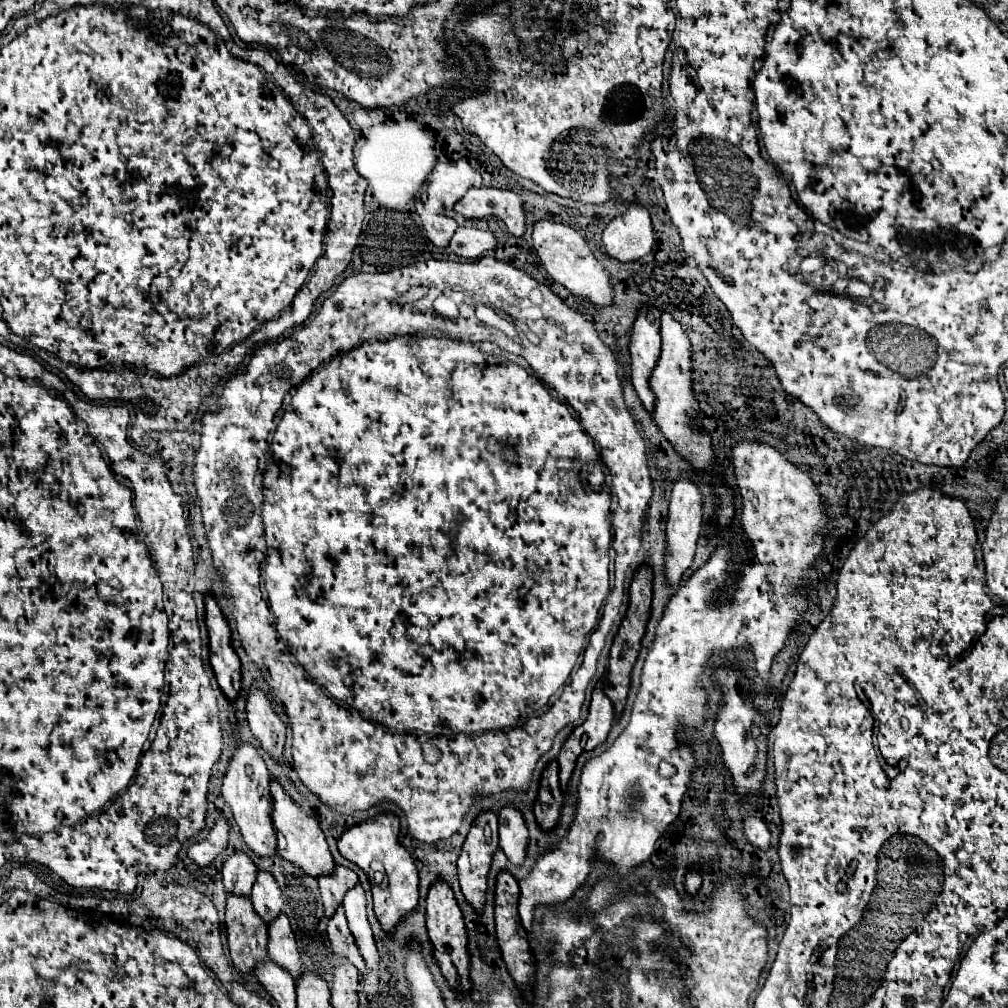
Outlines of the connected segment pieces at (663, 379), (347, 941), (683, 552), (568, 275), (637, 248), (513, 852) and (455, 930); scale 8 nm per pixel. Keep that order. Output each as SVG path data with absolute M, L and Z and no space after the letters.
M662 311L660 317L660 337L662 337L662 351L658 357L658 363L650 375L650 389L656 397L654 403L654 419L666 439L674 445L674 449L692 463L694 469L704 471L712 469L714 465L714 453L710 447L710 437L696 433L690 417L698 411L698 403L692 395L692 377L690 377L690 341L686 333L682 331L680 323L666 311Z
M338 905L336 913L328 919L328 939L332 943L334 953L344 955L358 969L360 979L362 979L366 975L366 965L364 965L364 959L362 959L362 955L354 943L354 937L348 929L348 921L346 921L342 905Z
M680 477L672 487L672 499L670 499L670 515L668 515L668 527L666 527L666 541L668 541L668 559L664 565L666 581L672 585L678 585L682 579L682 573L692 565L696 541L702 529L702 491L696 483L692 483L688 477Z
M546 219L534 221L532 223L532 243L534 243L534 249L542 265L546 267L548 275L556 283L564 285L568 291L584 299L590 299L594 305L606 305L612 301L612 287L610 287L608 273L602 269L598 259L592 255L584 237L578 231L574 231L570 225L554 223Z
M632 201L628 209L612 219L602 235L606 253L618 261L636 261L652 251L654 229L644 205Z
M506 805L498 813L500 821L500 847L514 865L522 865L528 843L528 829L518 807Z
M436 879L428 891L426 897L426 927L428 927L428 935L430 941L434 945L434 957L444 973L444 977L448 979L450 985L454 985L454 989L466 989L470 991L470 981L468 981L468 967L470 967L470 957L468 957L468 939L466 939L466 929L464 929L464 919L462 919L462 911L454 899L454 891L450 889L450 885L444 879Z

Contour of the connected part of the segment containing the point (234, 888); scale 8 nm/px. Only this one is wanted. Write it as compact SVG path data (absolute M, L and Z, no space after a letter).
M236 851L234 855L226 857L222 865L222 881L228 893L250 895L254 877L256 877L256 865L246 853Z

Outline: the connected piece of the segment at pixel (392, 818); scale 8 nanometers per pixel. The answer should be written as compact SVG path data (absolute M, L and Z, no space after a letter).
M380 813L376 821L362 821L352 825L348 831L342 833L338 839L338 849L344 859L356 863L362 869L368 869L368 865L376 859L384 865L388 875L386 887L372 887L374 895L374 913L378 921L382 923L384 931L396 929L398 921L414 911L418 907L418 869L414 865L414 859L406 851L406 847L400 843L400 819L394 813Z

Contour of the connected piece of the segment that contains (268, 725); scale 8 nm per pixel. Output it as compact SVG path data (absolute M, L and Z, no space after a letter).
M254 683L246 697L246 715L254 737L262 749L268 751L276 761L282 761L282 749L286 741L286 725L272 707L266 693Z

